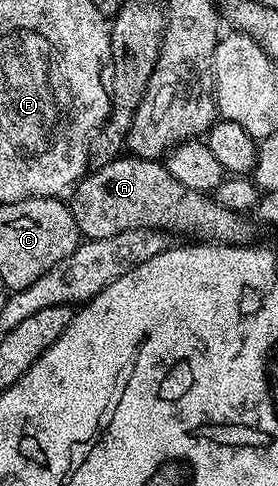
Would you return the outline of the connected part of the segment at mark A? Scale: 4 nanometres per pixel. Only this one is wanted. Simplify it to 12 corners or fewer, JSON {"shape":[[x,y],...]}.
{"shape":[[115,158],[68,196],[85,239],[254,242],[252,218],[164,162]]}

